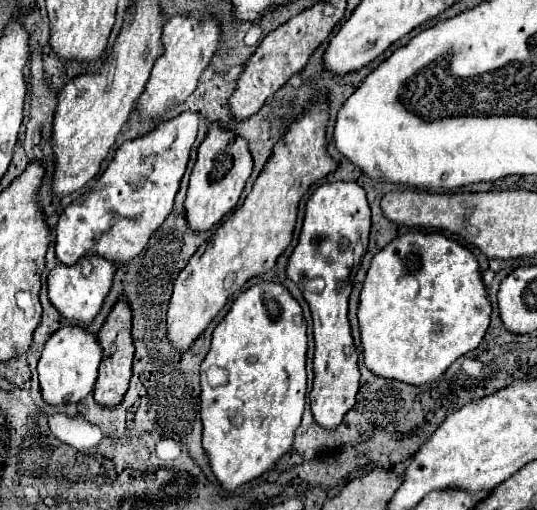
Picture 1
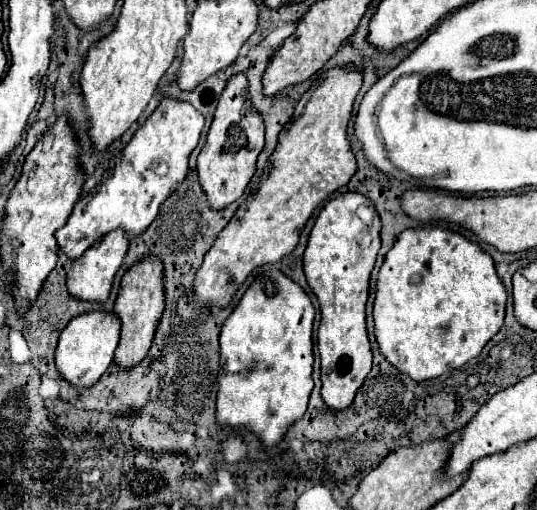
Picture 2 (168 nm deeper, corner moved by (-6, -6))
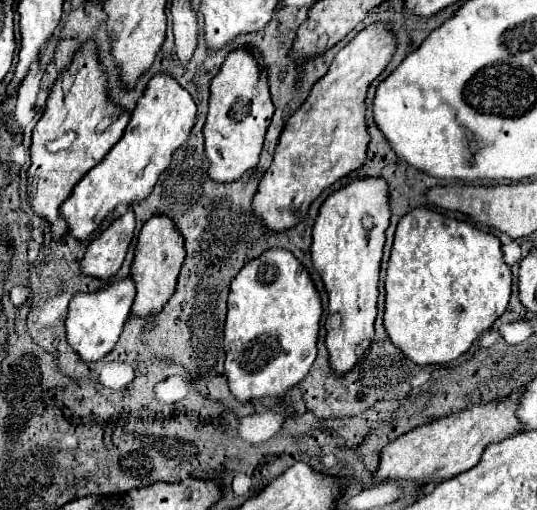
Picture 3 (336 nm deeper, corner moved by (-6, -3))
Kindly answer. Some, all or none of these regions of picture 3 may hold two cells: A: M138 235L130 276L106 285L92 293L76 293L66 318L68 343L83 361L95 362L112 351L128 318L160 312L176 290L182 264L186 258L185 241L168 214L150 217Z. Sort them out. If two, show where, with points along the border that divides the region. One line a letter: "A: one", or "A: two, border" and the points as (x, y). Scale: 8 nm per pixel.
A: two, border (131, 275), (136, 291), (130, 309), (131, 316)

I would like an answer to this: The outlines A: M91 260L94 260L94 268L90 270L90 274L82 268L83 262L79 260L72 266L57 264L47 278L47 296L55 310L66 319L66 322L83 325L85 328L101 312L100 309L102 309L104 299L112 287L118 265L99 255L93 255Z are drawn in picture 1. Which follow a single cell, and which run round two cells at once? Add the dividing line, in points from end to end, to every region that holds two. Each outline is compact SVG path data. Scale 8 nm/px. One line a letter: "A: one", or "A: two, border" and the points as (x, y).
A: one

